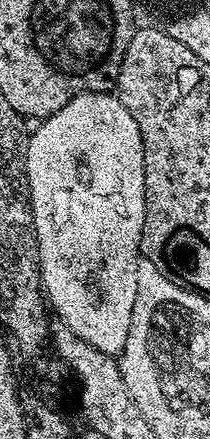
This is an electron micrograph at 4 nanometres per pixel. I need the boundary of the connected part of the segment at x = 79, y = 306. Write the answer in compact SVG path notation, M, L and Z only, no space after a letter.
M115 92L79 93L66 107L54 111L54 115L43 118L31 130L29 150L27 152L28 194L32 200L34 227L38 235L38 251L40 252L40 284L44 291L51 312L58 316L59 324L70 327L78 339L90 343L98 351L109 355L119 355L126 347L126 335L130 331L130 315L134 315L134 295L138 295L138 263L140 262L140 236L144 226L144 148L142 135L138 131L138 123L134 123L134 115L126 111L126 107Z

